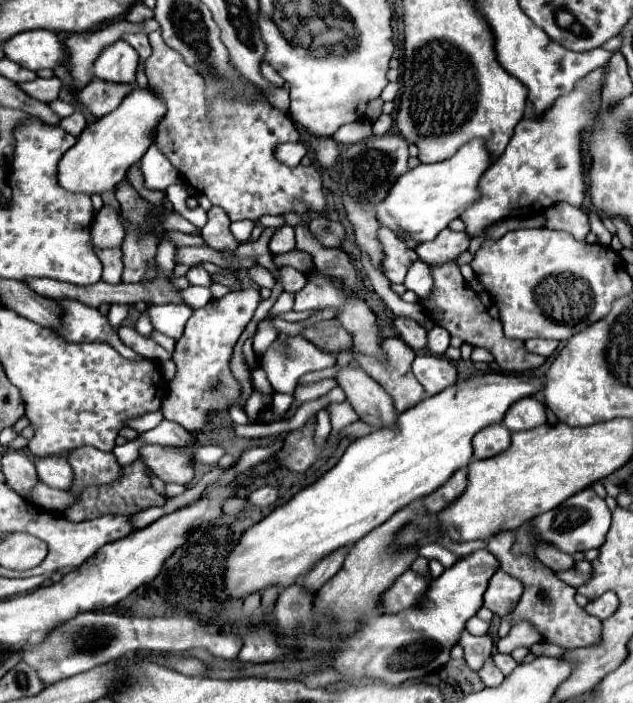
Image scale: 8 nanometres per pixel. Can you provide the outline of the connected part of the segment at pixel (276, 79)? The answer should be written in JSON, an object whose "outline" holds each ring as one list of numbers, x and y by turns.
{"outline":[[262,63,262,75,268,79,268,81,272,81,276,87,282,87,284,85,284,79,276,73,276,69,270,65,270,63]]}

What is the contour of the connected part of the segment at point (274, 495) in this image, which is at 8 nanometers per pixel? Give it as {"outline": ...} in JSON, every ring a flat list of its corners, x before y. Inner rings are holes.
{"outline":[[262,485,262,487,258,487,256,491,252,491,248,499,250,499,254,505,258,505,258,507,266,507,266,505,276,503,276,499,278,499,278,489,272,487,272,485]]}

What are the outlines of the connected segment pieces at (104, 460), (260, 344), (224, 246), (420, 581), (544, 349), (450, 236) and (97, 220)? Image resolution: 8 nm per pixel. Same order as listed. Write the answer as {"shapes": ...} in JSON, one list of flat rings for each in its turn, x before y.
{"shapes":[[[92,447,74,449,68,455,68,461,76,475,76,481,74,481,74,487,70,489,70,493,76,493,76,495,80,495,80,491,86,485,90,485,90,483,82,483,82,479,90,481,90,477,92,477,94,483,108,483,120,475,120,465,118,465,116,457,112,453,104,453,104,451,92,449]],[[268,319,260,321,260,323,258,323,258,331,256,331,256,335,254,335,254,351,262,355,262,353,268,349,268,345,272,345,272,341,274,341,276,337,278,337,278,331,274,329,272,321,268,321]],[[212,207,208,211,208,223,202,229,202,237,212,249,218,251,232,251,238,247,238,241,230,233,228,215,220,207]],[[406,571,400,581,396,581,396,585,392,585,392,589,388,589,388,593,384,595,384,613,398,613,406,607,416,605,428,583,428,579,416,575,414,571]],[[528,339,526,347,532,353,538,353,542,357,550,357,554,353,554,349,558,347,558,341,550,341,550,339]],[[444,229,434,241,420,243,416,247,416,253,420,261,428,265,444,265,452,259,458,259,470,245,470,237,466,233,456,233,450,229]],[[104,205,92,221,94,247,120,247,124,239,124,227,118,219,118,211,112,205]]]}

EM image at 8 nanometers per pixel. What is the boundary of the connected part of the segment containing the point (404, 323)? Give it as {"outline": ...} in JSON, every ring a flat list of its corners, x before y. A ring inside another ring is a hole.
{"outline":[[394,317,394,329,398,331,400,339,414,351,428,351,428,337,426,329,406,317]]}

